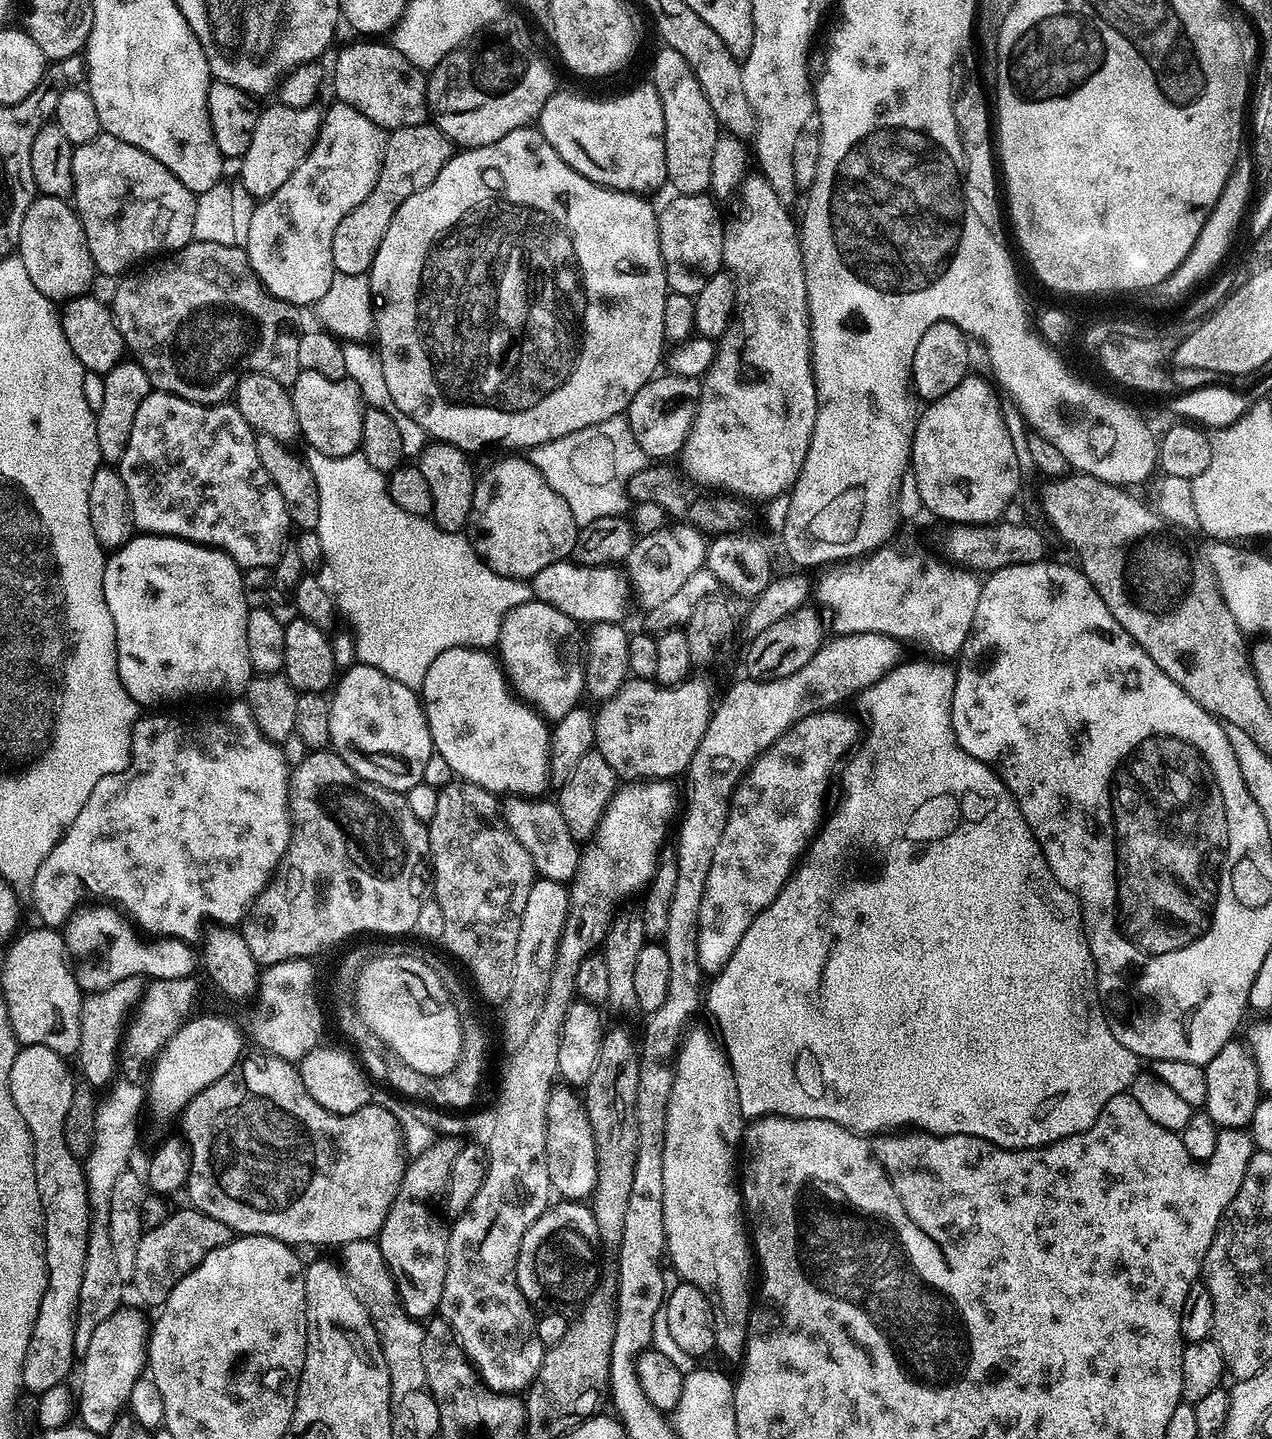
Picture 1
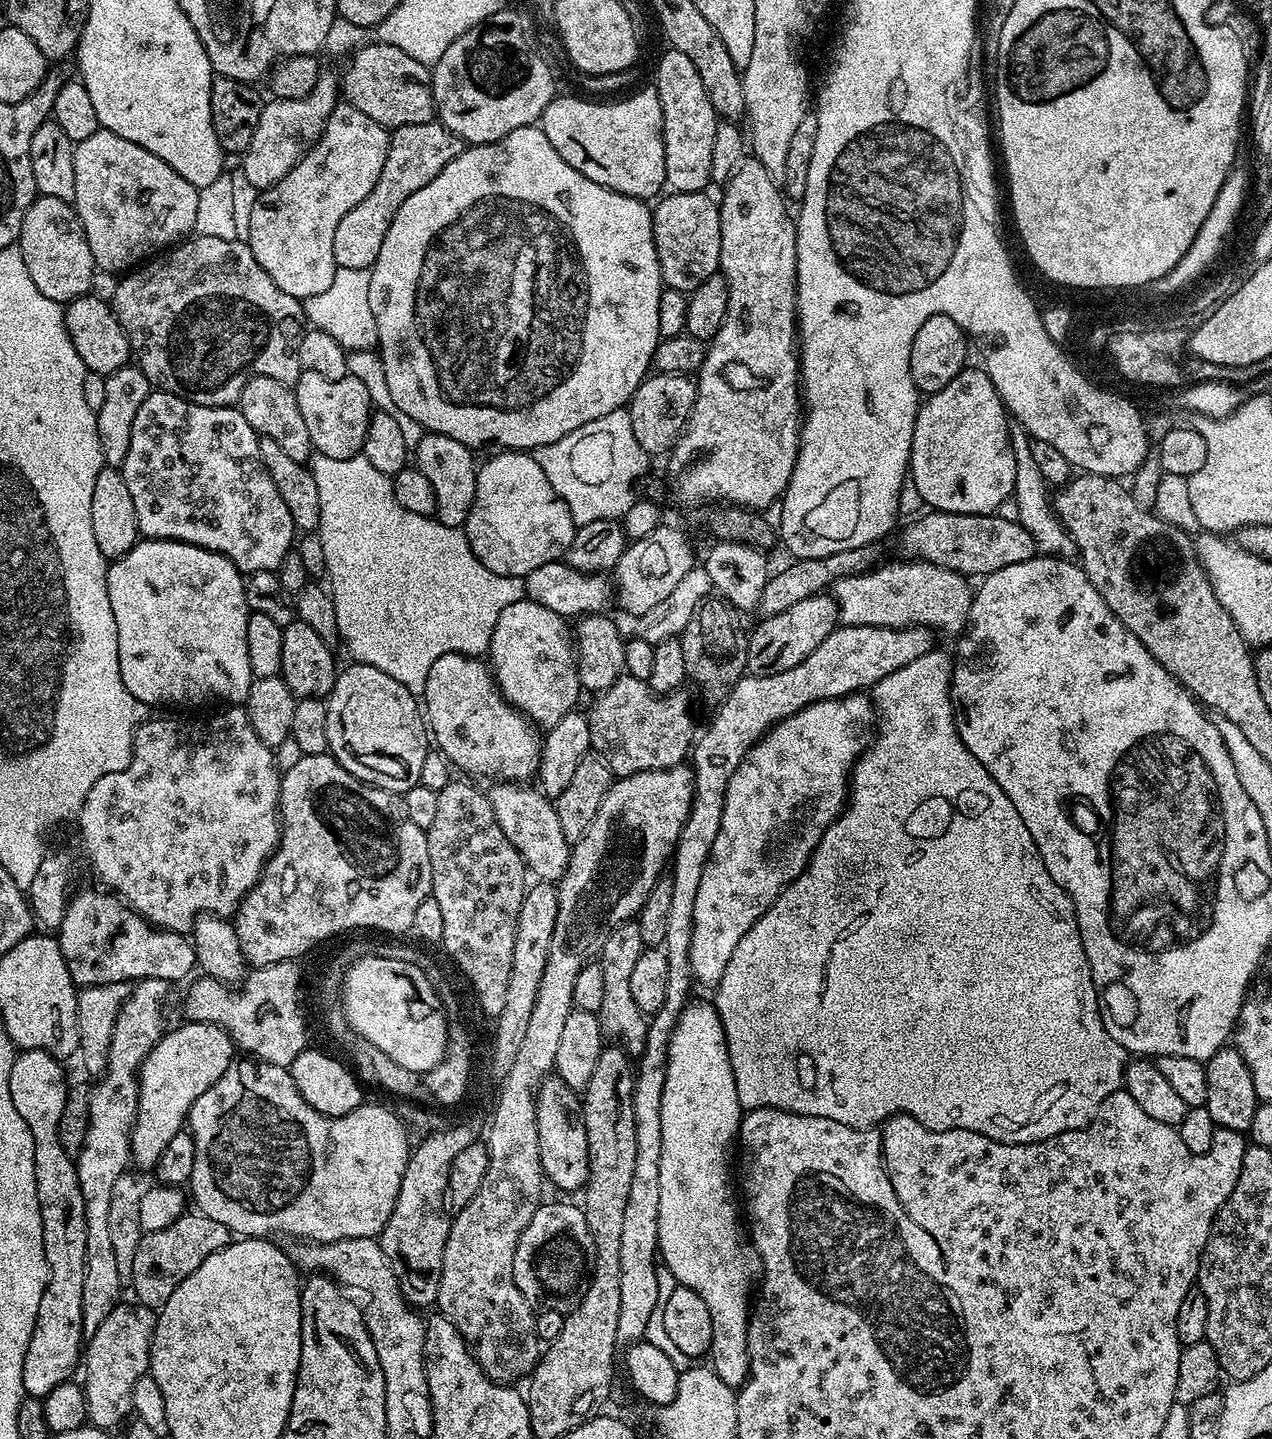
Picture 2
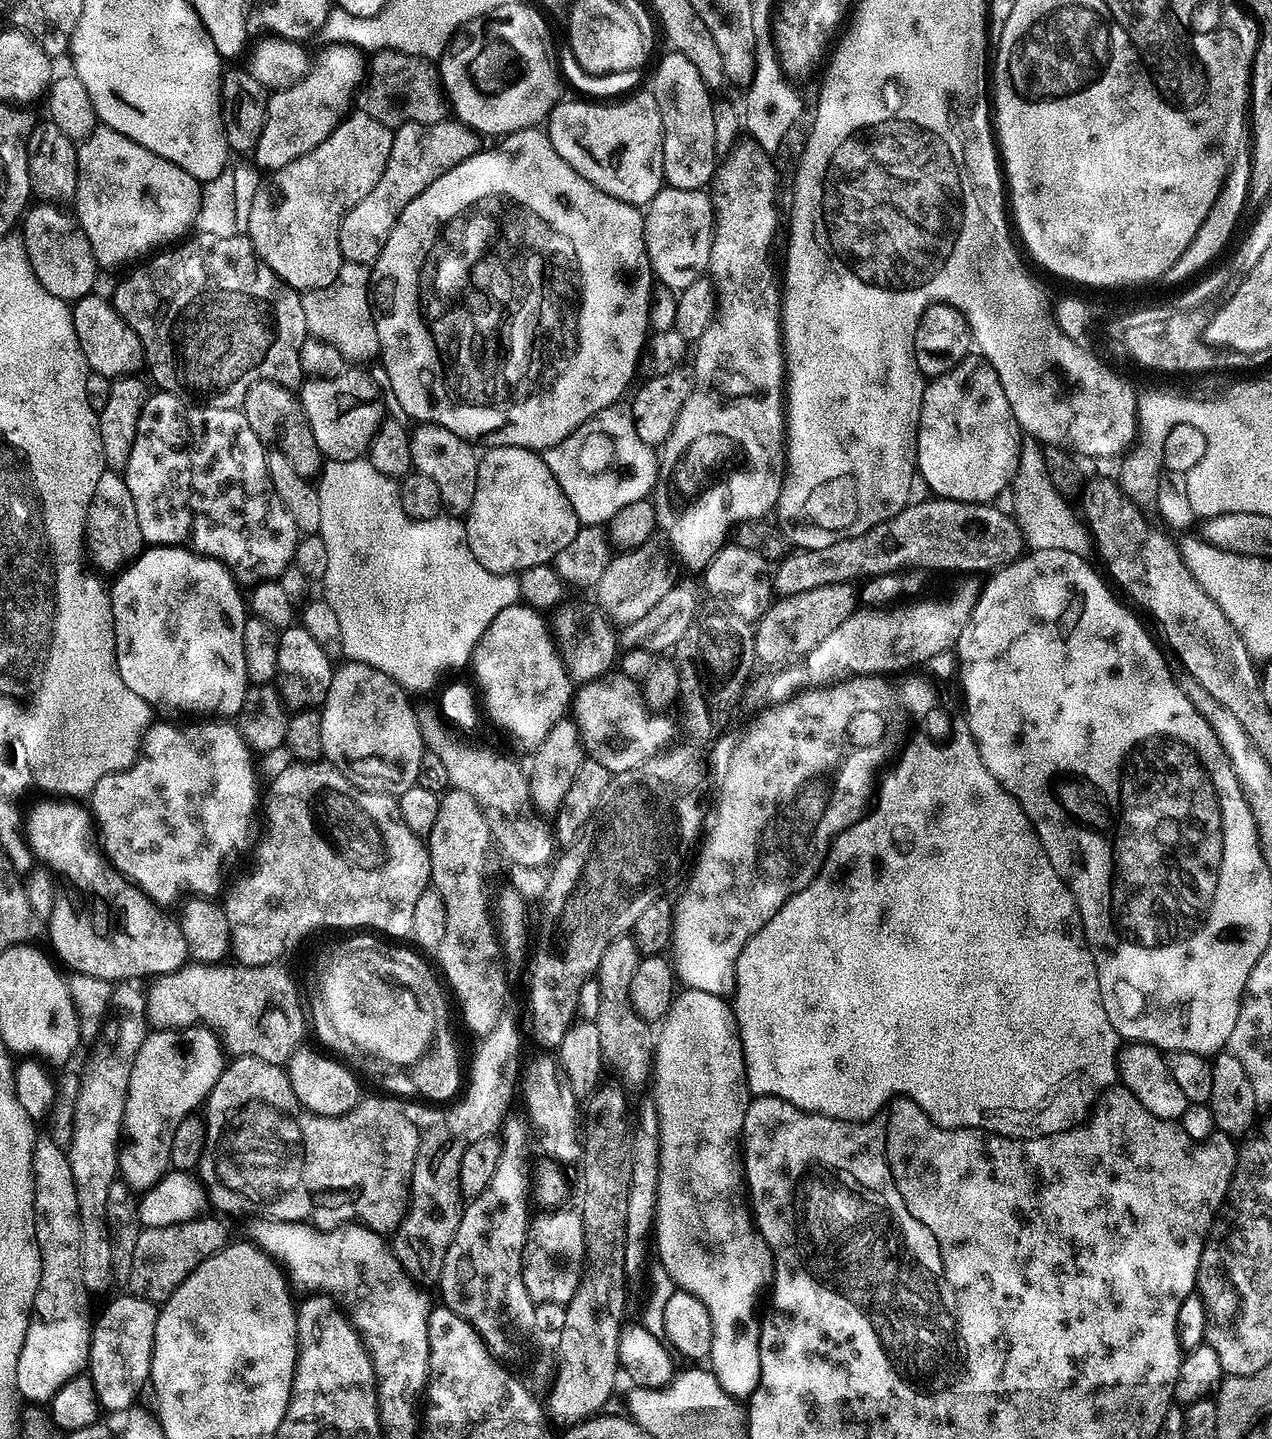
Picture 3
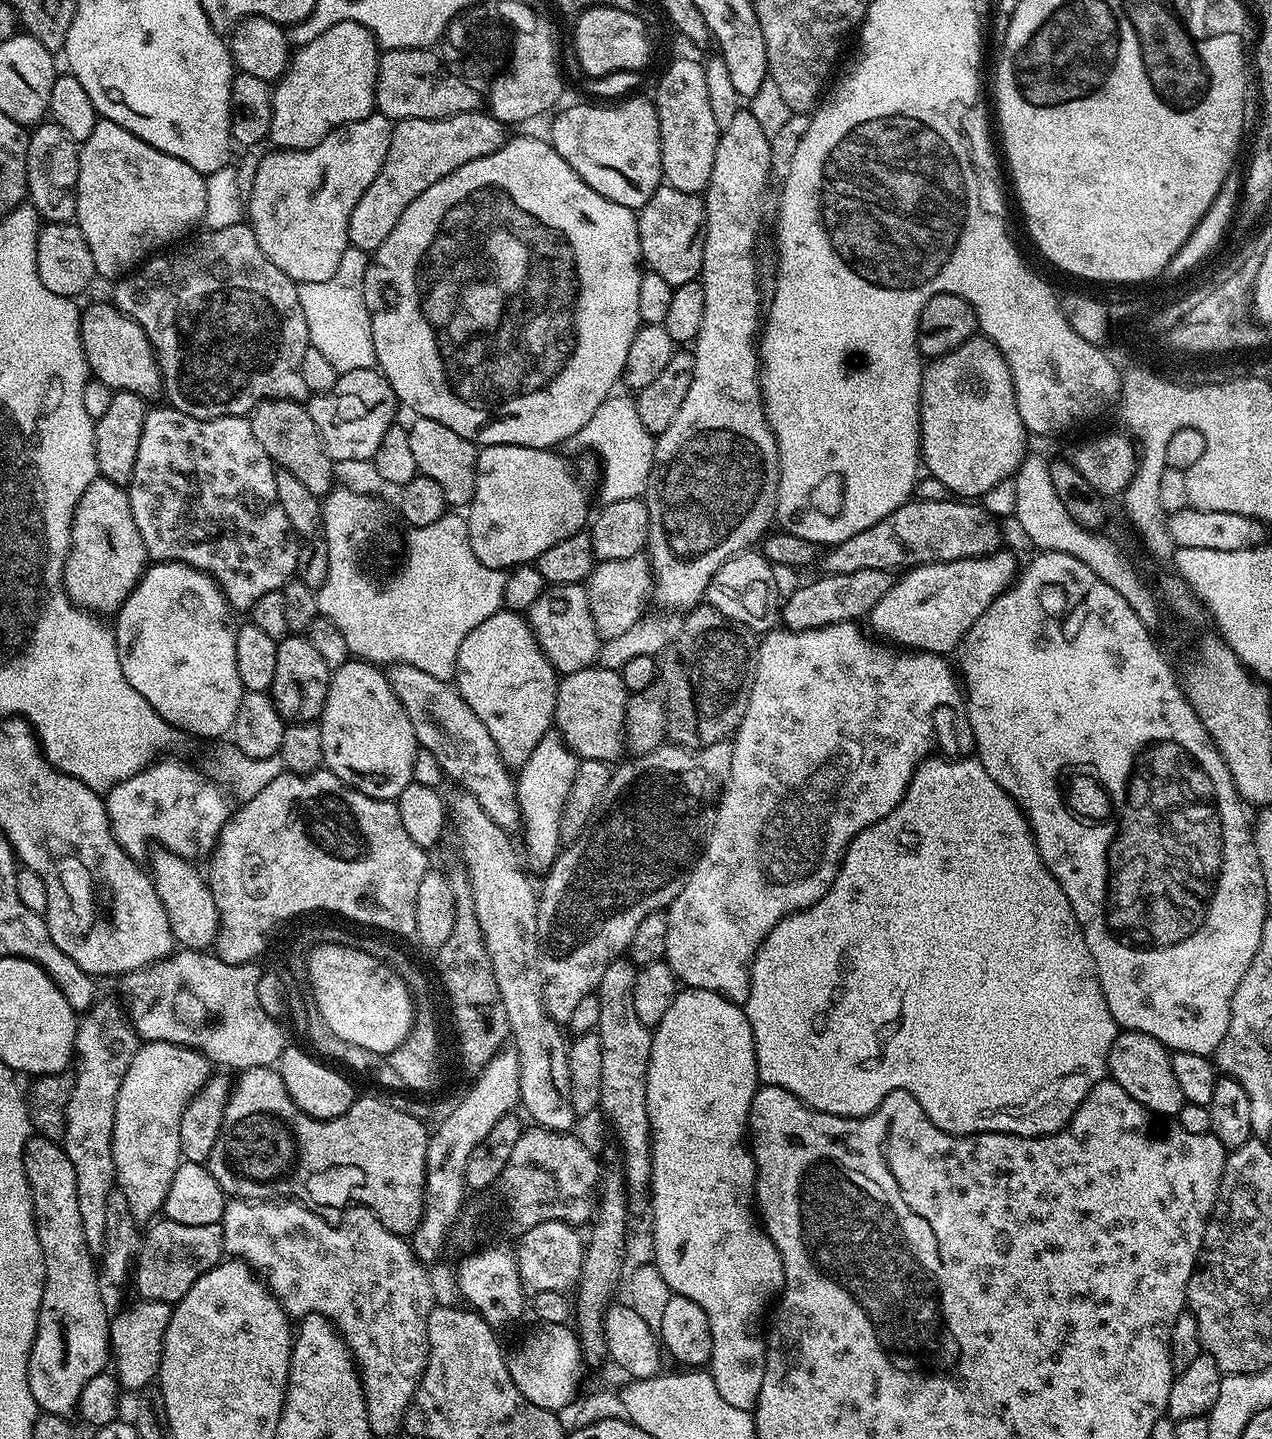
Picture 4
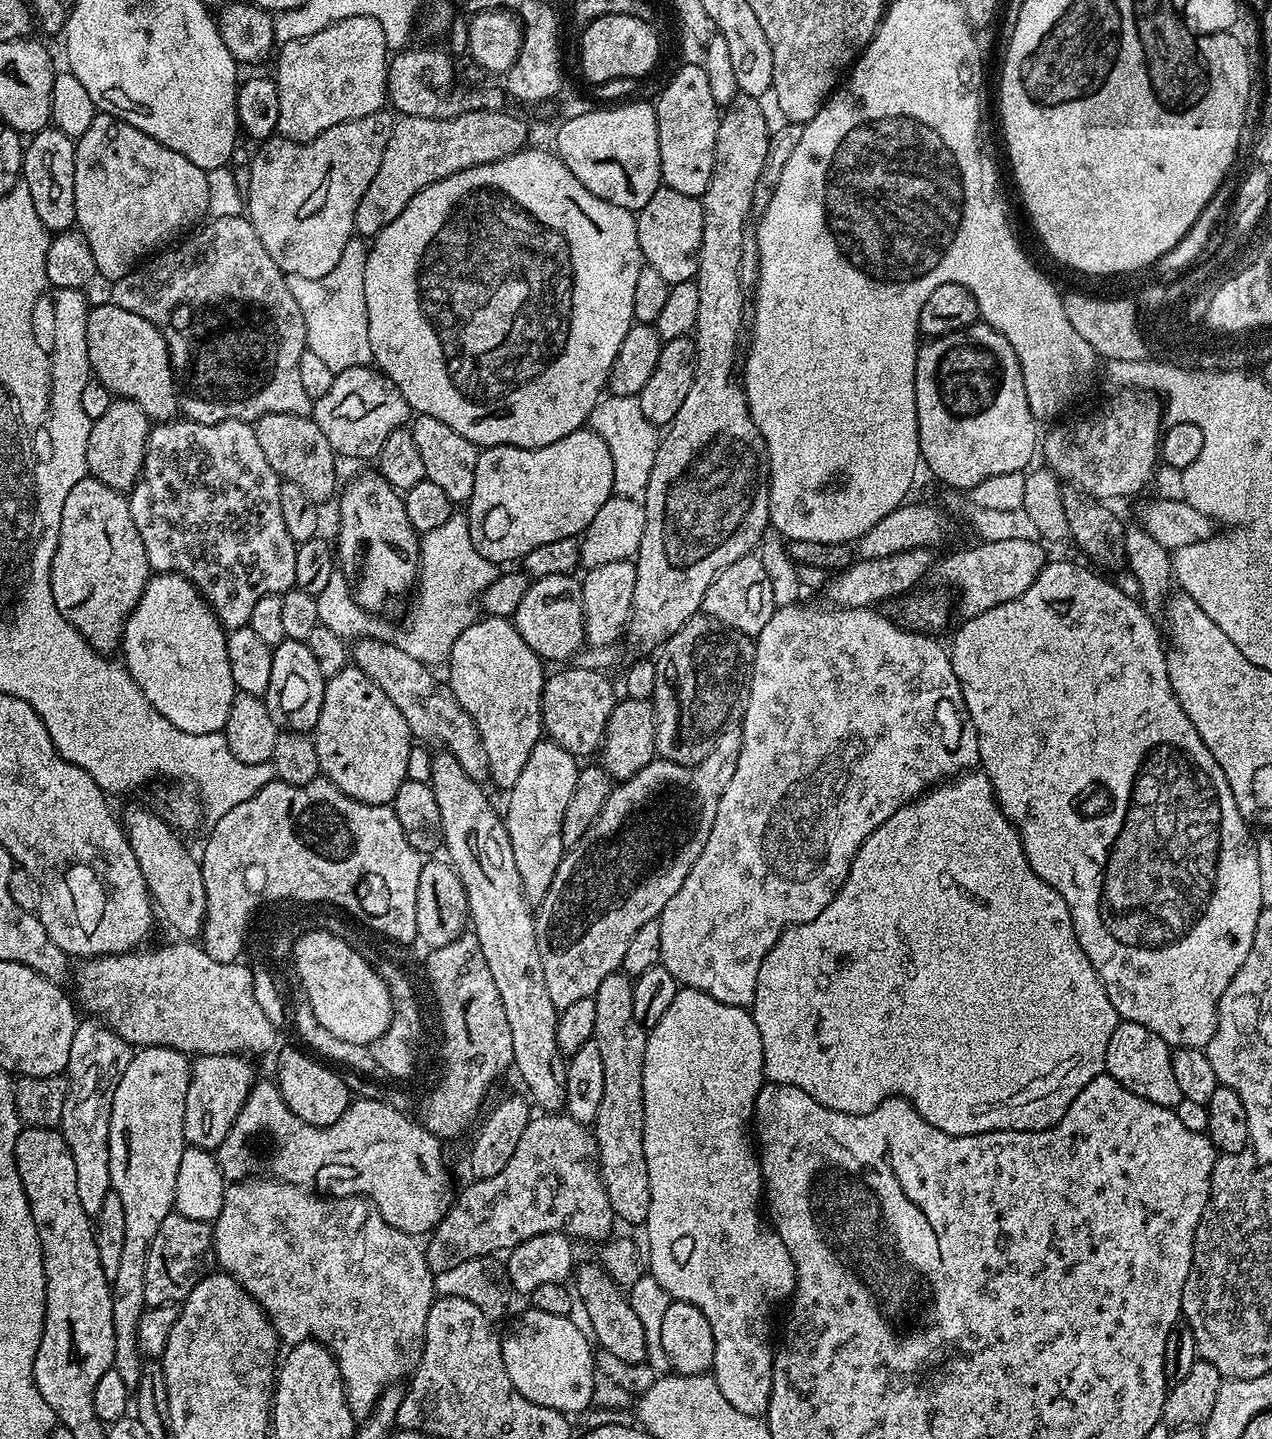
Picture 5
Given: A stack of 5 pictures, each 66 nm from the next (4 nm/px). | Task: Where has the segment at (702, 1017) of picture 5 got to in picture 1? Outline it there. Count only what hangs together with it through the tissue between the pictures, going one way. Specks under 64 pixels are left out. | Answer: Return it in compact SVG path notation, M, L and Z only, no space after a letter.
M691 1031L680 1045L679 1056L676 1061L676 1077L672 1087L672 1097L666 1110L666 1130L664 1131L664 1146L662 1150L662 1216L664 1218L664 1229L666 1238L664 1246L666 1256L671 1267L675 1269L676 1275L683 1283L698 1286L707 1294L709 1302L712 1303L714 1314L714 1326L716 1327L717 1353L721 1352L728 1360L739 1361L744 1355L744 1339L748 1337L748 1310L750 1307L750 1289L754 1284L754 1252L750 1247L750 1236L746 1231L746 1212L742 1207L742 1196L738 1191L738 1168L736 1172L736 1151L741 1151L742 1141L746 1136L746 1118L740 1113L738 1102L738 1086L734 1082L732 1067L728 1064L728 1057L724 1055L721 1045L715 1039L712 1040L704 1032Z

